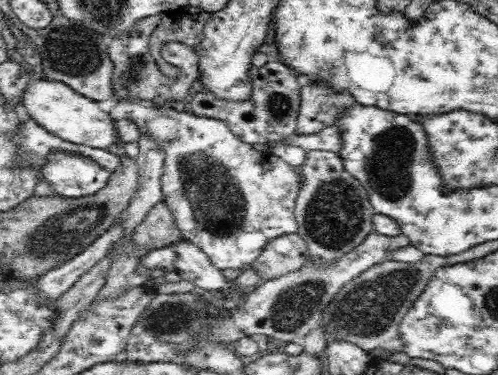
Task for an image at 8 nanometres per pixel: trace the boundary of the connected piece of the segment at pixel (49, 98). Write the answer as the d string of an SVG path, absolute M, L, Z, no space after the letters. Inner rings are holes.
M31 80L27 89L23 91L22 104L27 110L28 117L32 117L37 125L42 125L49 133L65 141L106 150L114 143L119 143L118 134L113 125L115 119L110 116L110 113L101 110L97 102L76 93L61 81Z

